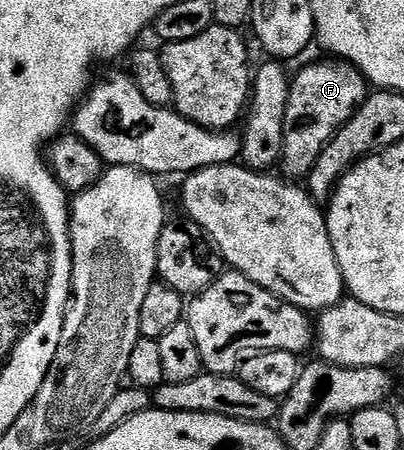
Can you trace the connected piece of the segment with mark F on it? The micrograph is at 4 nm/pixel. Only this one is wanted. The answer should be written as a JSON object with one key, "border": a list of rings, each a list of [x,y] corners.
{"border":[[[340,59],[325,60],[329,61],[303,66],[297,74],[292,74],[289,82],[287,115],[283,119],[283,151],[279,162],[280,172],[289,179],[308,178],[323,147],[331,143],[343,123],[355,115],[357,108],[371,92],[365,77],[354,65]]]}

